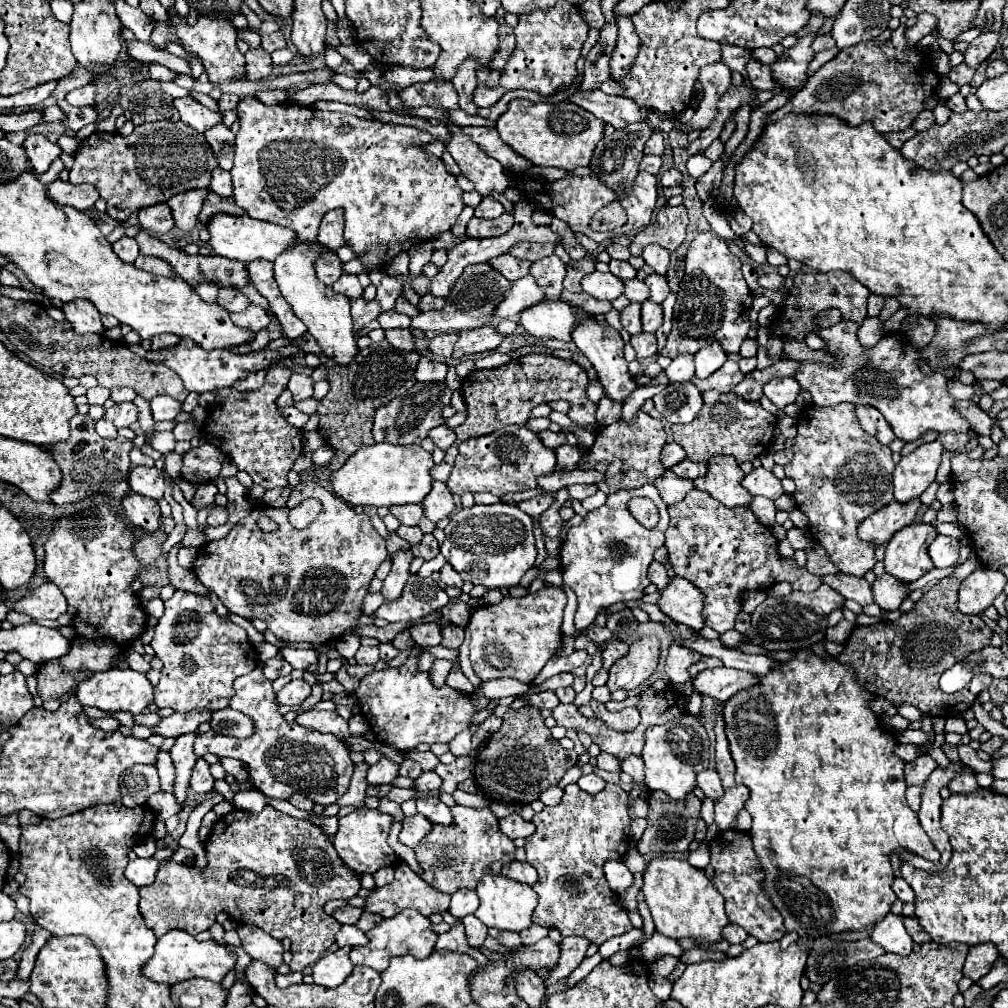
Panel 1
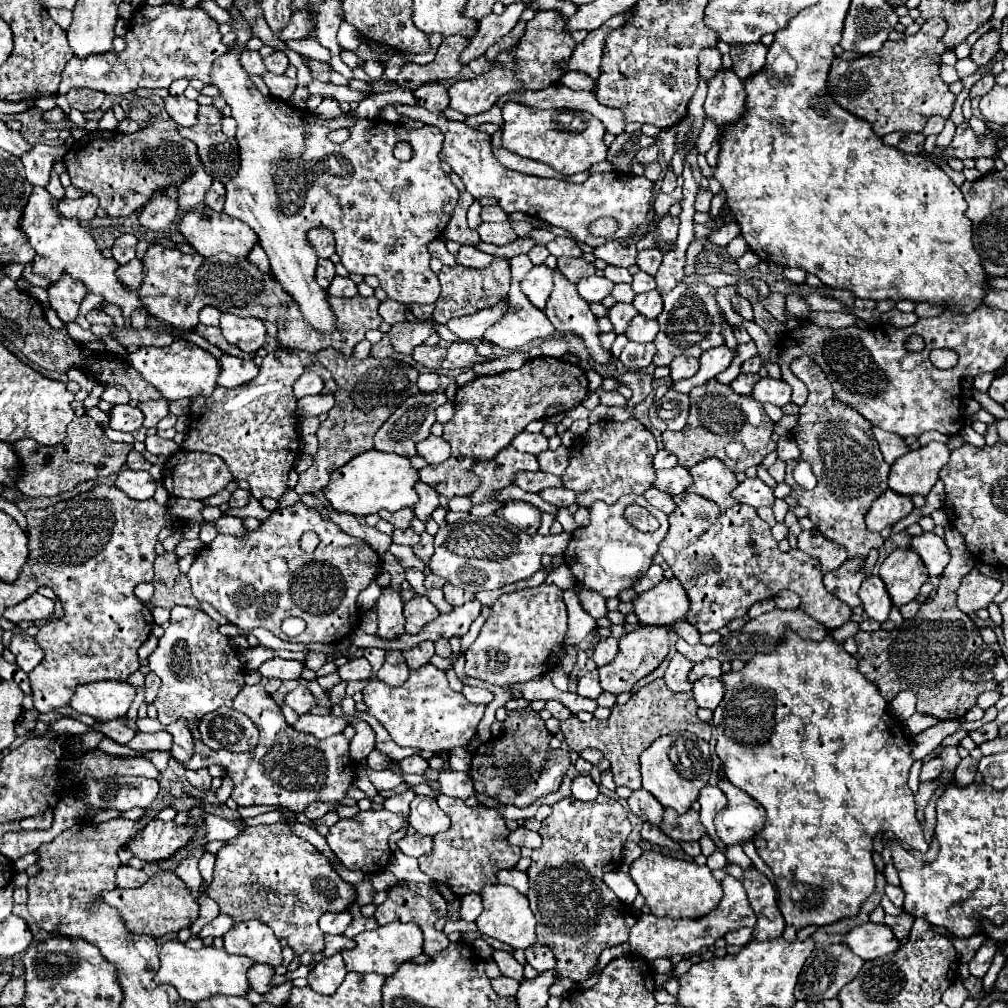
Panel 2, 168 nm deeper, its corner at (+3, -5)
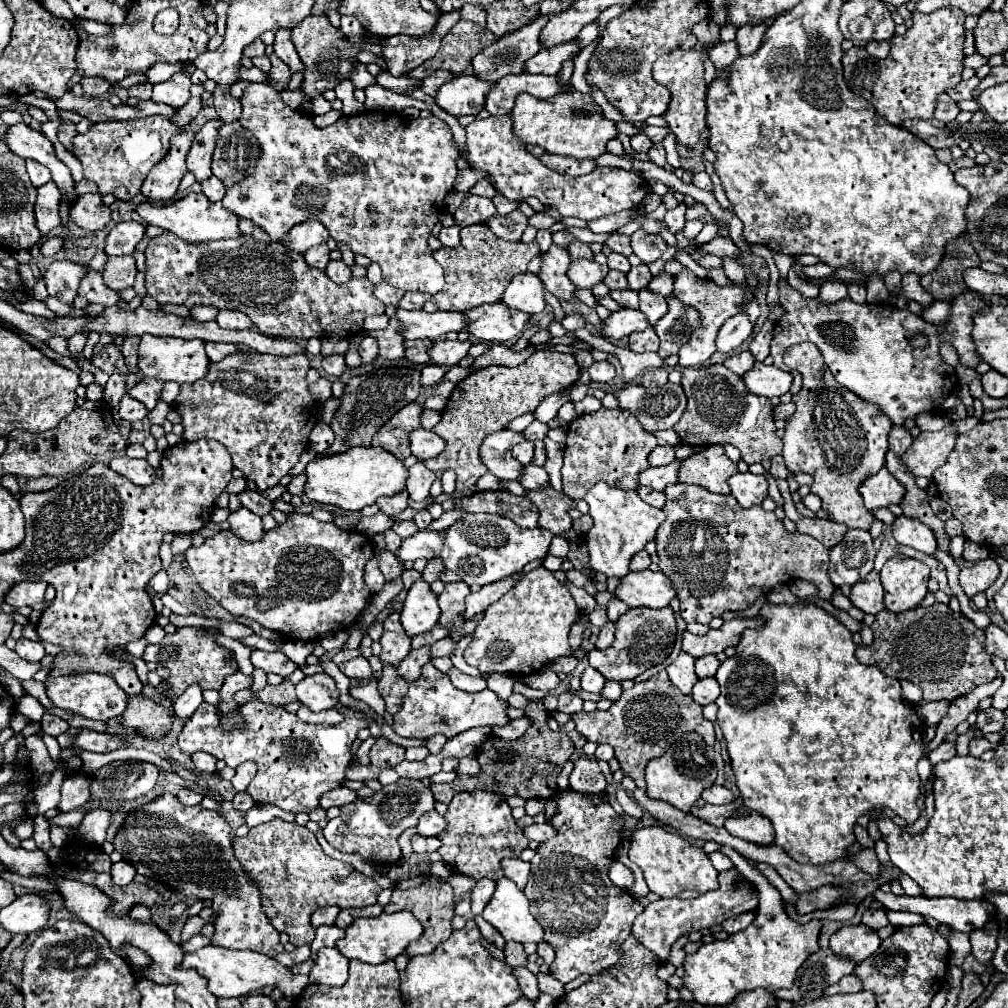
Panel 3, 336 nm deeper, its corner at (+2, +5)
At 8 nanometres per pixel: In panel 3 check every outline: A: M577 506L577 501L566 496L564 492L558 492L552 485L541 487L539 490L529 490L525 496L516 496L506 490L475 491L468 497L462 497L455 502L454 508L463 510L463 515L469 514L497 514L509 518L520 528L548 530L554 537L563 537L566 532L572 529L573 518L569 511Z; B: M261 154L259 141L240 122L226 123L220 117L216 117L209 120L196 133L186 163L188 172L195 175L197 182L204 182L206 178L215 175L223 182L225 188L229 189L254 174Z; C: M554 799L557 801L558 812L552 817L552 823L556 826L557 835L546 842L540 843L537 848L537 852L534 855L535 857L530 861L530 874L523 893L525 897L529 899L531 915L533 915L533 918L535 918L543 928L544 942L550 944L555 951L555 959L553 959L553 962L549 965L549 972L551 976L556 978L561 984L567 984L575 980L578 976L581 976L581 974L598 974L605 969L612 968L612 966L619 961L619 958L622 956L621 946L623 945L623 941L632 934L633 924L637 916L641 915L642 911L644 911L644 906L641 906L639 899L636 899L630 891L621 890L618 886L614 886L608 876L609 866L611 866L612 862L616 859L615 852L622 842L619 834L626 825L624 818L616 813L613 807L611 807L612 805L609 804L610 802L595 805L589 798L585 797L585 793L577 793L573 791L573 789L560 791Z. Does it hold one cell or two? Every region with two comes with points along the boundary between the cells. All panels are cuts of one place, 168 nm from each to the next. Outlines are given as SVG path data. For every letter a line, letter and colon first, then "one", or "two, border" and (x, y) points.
A: two, border (524, 497), (537, 508), (538, 518), (536, 524), (538, 526)
B: two, border (225, 122), (217, 133), (211, 156), (210, 169), (212, 174)
C: one

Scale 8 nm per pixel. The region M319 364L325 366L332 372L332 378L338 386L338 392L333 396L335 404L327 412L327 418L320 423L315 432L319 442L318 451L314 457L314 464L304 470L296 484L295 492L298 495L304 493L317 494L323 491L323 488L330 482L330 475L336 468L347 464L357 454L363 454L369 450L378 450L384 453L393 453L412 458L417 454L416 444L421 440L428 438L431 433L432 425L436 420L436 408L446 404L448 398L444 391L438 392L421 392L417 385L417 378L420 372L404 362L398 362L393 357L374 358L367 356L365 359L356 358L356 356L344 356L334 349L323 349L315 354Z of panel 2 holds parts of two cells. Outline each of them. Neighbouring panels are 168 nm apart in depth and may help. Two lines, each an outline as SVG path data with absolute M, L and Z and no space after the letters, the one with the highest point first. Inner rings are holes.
M323 349L315 354L319 364L325 366L327 370L332 372L332 378L338 386L338 392L333 396L335 404L333 408L327 412L327 418L320 423L319 428L315 432L319 442L318 451L314 457L314 464L304 470L299 477L299 482L296 484L295 492L298 495L304 493L317 494L323 491L323 488L330 482L330 475L336 468L340 468L344 464L347 464L357 454L363 454L369 450L374 449L374 435L380 428L380 425L384 424L385 420L400 406L403 404L404 399L409 398L419 392L417 385L417 378L420 372L404 362L398 362L393 357L390 358L374 358L374 356L367 356L365 359L356 358L356 356L344 356L340 352L336 352L334 349Z
M444 391L421 392L404 399L396 410L380 425L374 435L374 449L384 453L393 453L412 458L417 454L416 444L428 438L436 420L436 408L446 404L448 398Z

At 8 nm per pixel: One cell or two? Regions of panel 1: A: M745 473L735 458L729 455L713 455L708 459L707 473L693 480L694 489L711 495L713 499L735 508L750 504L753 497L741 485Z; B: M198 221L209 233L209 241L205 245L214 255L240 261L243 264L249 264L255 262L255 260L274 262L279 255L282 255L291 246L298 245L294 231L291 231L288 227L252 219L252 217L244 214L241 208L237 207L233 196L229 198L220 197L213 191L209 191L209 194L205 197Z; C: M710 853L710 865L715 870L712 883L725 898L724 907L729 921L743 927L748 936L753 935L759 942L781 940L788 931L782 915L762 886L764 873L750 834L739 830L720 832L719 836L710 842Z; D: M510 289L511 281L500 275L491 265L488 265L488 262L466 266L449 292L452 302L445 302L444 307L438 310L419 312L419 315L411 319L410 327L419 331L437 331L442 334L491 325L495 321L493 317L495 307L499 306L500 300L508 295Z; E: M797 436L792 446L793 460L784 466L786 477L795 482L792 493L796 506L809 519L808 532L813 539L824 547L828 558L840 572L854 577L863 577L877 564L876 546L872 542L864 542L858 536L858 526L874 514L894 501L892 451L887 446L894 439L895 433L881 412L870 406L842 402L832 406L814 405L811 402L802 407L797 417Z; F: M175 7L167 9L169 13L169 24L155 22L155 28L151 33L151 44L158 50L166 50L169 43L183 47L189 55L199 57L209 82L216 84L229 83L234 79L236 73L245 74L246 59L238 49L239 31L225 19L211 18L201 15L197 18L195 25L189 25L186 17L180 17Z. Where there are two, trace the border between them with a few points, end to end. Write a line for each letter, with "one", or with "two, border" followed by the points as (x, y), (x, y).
A: one
B: two, border (243, 214), (234, 215), (218, 212), (213, 214), (203, 225)
C: one
D: one
E: two, border (855, 406), (854, 412), (860, 426), (886, 446)
F: one

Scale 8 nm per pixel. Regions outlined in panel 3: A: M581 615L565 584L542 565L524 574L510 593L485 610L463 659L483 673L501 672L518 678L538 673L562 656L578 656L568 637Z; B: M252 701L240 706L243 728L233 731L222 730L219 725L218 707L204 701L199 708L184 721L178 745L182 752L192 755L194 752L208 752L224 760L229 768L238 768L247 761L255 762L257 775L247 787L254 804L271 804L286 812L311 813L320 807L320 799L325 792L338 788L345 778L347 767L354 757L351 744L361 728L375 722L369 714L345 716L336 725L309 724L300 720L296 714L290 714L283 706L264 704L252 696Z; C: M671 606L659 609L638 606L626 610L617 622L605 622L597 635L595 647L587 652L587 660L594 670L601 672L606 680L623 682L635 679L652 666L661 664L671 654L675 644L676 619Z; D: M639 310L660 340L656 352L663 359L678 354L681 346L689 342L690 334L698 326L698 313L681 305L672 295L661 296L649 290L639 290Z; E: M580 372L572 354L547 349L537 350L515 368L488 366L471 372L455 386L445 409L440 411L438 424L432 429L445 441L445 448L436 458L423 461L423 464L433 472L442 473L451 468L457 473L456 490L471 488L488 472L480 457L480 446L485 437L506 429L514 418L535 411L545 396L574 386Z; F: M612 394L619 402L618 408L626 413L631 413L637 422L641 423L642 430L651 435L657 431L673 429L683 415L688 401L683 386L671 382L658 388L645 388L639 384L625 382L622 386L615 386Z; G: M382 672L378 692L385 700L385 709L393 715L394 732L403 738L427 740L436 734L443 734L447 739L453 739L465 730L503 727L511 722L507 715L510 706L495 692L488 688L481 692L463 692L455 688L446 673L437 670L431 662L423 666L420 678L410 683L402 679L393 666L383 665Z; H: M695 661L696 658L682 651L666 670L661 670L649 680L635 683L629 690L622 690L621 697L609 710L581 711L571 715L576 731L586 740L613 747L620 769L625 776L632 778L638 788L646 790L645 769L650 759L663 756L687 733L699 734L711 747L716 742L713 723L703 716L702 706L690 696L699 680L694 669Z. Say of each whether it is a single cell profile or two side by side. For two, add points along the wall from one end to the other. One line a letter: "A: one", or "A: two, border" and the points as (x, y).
A: one
B: one
C: two, border (615, 623), (614, 640), (612, 643), (603, 649), (596, 647)
D: two, border (666, 297), (668, 309), (652, 327)
E: one
F: one
G: two, border (410, 683), (403, 702), (393, 715)
H: two, border (666, 670), (670, 680), (683, 693), (689, 695)

